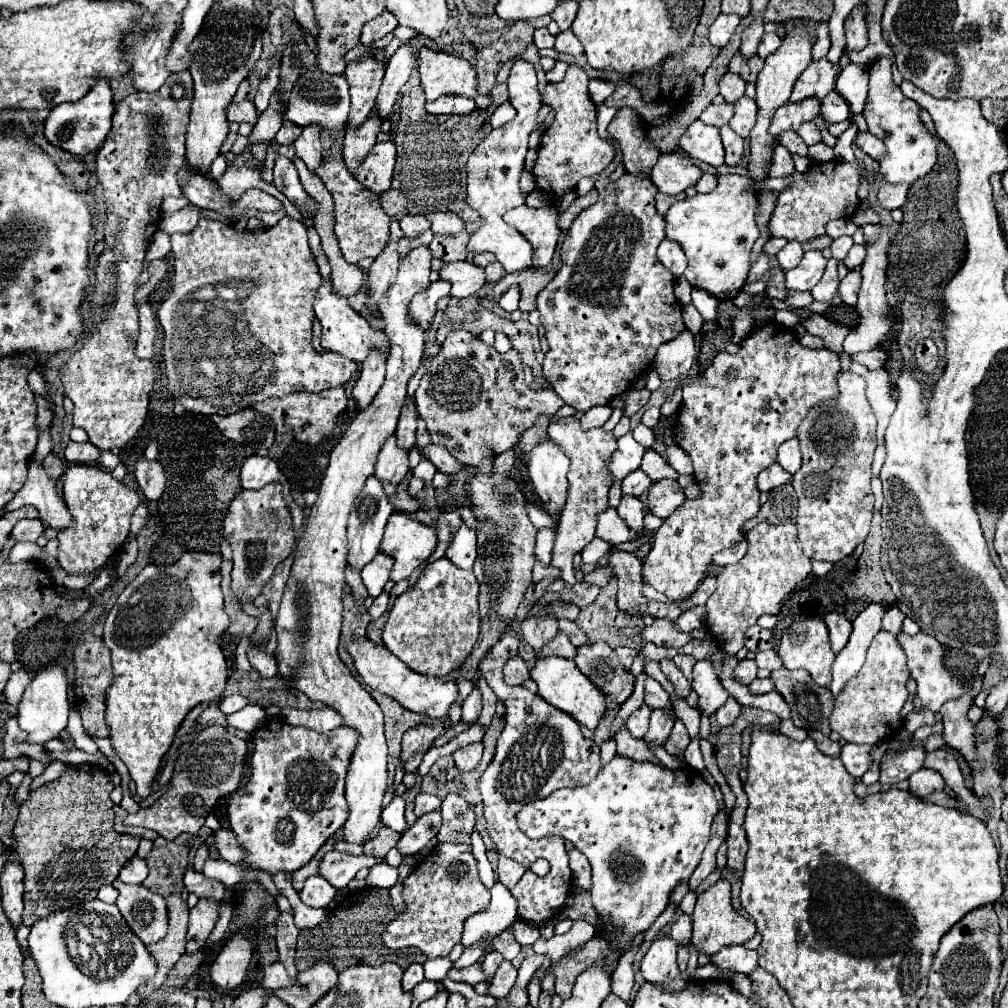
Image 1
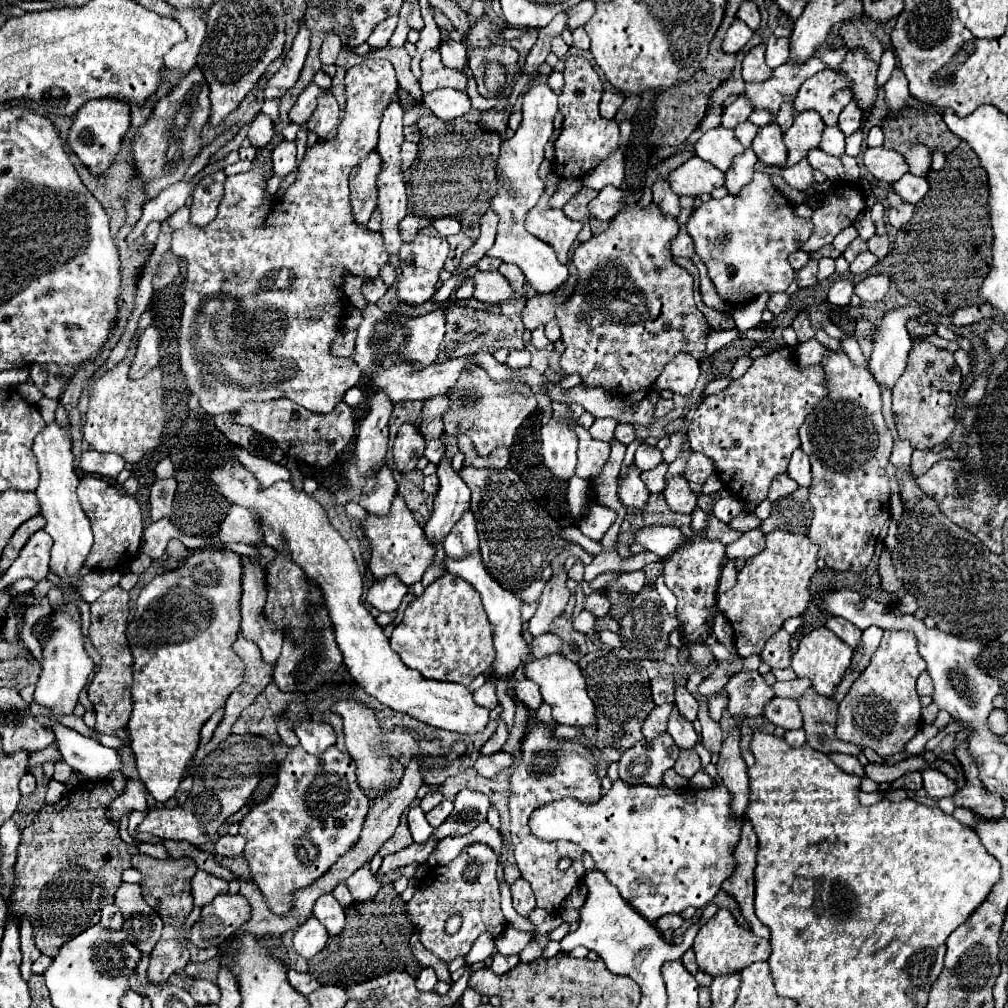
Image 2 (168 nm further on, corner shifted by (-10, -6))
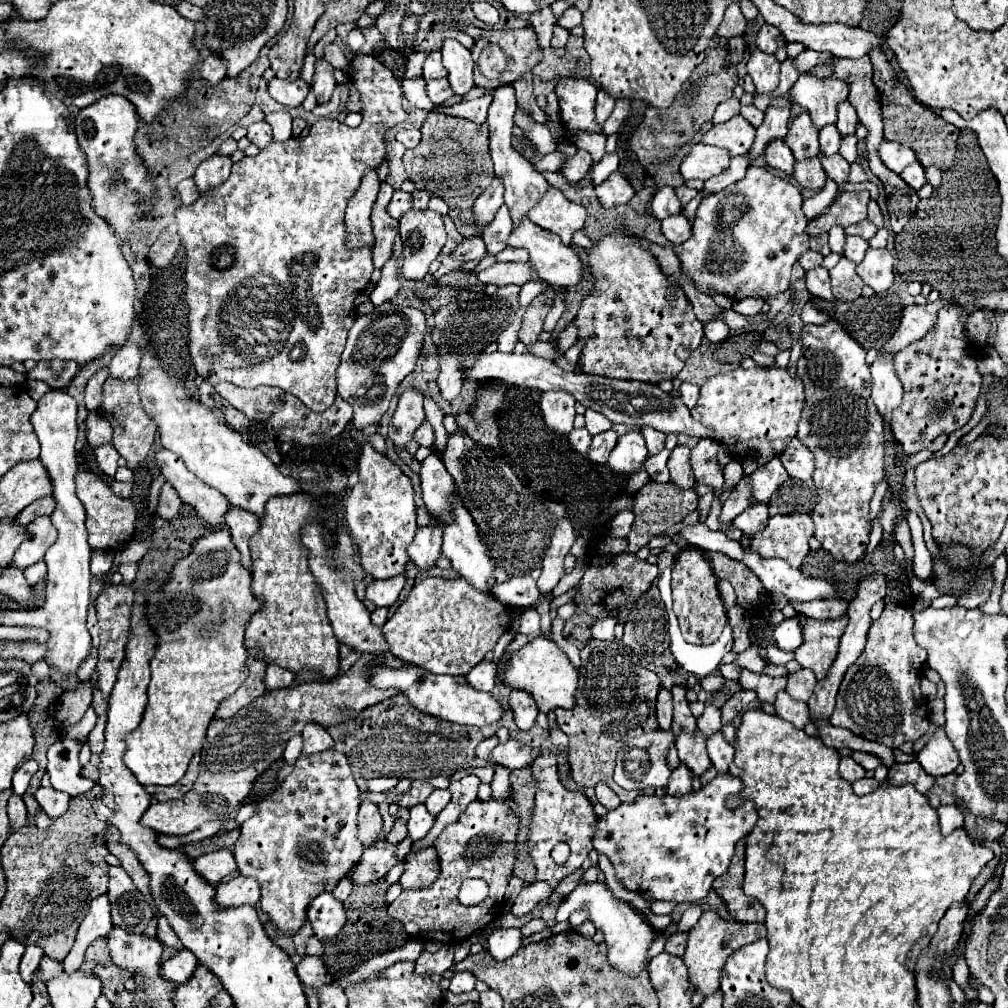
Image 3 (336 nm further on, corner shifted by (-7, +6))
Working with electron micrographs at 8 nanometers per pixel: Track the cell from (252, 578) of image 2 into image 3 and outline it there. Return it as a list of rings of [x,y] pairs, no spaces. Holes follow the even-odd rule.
[[[232,506],[232,508],[228,510],[228,516],[224,516],[224,518],[226,518],[226,526],[228,526],[230,534],[232,534],[232,540],[234,540],[236,548],[238,548],[240,554],[242,554],[242,564],[244,564],[246,568],[250,568],[252,560],[250,560],[248,540],[250,540],[250,536],[256,532],[256,528],[260,526],[258,516],[254,516],[254,514],[248,512],[248,510],[234,508],[234,506]]]

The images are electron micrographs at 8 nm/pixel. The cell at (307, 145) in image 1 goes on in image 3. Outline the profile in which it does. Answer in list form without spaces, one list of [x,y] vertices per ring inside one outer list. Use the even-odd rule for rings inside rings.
[[[324,58],[316,60],[316,74],[314,74],[314,84],[312,90],[318,98],[318,104],[324,104],[330,100],[332,92],[336,88],[336,80],[334,80],[334,68],[332,64],[328,64]]]

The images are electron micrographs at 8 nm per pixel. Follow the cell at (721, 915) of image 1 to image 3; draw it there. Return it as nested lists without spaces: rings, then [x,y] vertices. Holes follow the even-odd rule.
[[[704,912],[696,926],[688,932],[688,944],[686,952],[682,956],[686,968],[688,968],[688,978],[690,984],[702,992],[704,996],[710,996],[720,988],[720,970],[724,966],[724,960],[732,956],[732,952],[740,950],[742,946],[766,938],[766,926],[756,926],[756,924],[742,924],[742,922],[726,922],[722,920],[716,912]]]

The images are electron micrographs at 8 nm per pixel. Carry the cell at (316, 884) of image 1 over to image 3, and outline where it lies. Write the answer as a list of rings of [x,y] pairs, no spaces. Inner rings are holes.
[[[328,892],[316,896],[308,908],[308,922],[318,940],[336,936],[346,922],[342,902],[334,900],[334,896]]]

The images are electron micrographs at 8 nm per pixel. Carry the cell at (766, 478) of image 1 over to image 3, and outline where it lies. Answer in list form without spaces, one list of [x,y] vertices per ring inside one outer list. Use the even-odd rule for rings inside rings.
[[[772,458],[768,464],[762,464],[756,472],[748,474],[748,484],[758,502],[768,502],[784,480],[788,480],[788,472],[778,458]]]

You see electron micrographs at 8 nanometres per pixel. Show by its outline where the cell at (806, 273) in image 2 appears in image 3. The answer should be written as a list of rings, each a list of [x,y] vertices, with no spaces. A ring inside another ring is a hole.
[[[818,266],[814,270],[808,270],[806,272],[806,288],[812,296],[834,302],[834,296],[832,296],[832,290],[830,290],[830,276],[828,276],[826,268]]]

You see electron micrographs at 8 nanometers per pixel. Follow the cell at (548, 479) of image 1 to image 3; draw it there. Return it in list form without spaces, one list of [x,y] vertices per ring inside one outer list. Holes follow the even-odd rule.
[[[548,390],[540,394],[540,408],[544,414],[544,422],[558,434],[570,434],[572,422],[576,416],[574,396],[562,390]]]

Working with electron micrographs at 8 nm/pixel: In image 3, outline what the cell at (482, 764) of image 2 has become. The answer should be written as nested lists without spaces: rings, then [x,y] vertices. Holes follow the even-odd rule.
[[[508,740],[506,744],[498,744],[492,752],[496,764],[504,764],[510,770],[520,770],[526,766],[532,766],[532,760],[536,758],[538,750],[520,744],[518,740]]]

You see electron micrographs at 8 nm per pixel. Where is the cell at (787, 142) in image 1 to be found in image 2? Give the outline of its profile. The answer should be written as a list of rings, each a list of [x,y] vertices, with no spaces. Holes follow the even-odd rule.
[[[813,148],[813,150],[807,154],[807,160],[809,160],[809,164],[811,164],[815,170],[823,172],[831,182],[845,180],[843,166],[841,166],[839,158],[829,156],[829,154],[825,154],[823,150],[819,150],[819,148]]]

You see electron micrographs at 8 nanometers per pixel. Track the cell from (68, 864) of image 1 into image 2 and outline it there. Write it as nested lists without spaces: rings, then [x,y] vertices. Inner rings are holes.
[[[83,780],[73,786],[57,804],[45,804],[39,812],[35,812],[33,824],[21,832],[15,864],[15,888],[11,892],[9,904],[15,918],[21,914],[29,916],[35,928],[35,944],[47,956],[55,956],[63,942],[99,922],[101,908],[113,902],[115,892],[123,882],[123,870],[131,868],[131,856],[139,854],[139,848],[135,844],[123,842],[119,828],[107,820],[107,804],[117,796],[119,792],[109,780]]]

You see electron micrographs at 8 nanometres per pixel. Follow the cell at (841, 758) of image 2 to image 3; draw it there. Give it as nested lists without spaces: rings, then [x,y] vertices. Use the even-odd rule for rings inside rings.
[[[844,756],[840,760],[840,776],[846,780],[846,782],[856,782],[860,778],[866,776],[866,770],[860,768],[860,764],[856,764],[850,756]]]

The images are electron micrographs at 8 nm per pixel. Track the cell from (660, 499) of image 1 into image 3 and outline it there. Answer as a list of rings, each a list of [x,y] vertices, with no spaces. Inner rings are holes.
[[[676,446],[670,454],[668,460],[668,468],[670,468],[670,476],[672,482],[680,488],[692,488],[696,484],[694,480],[694,472],[690,468],[690,448],[688,446]]]

